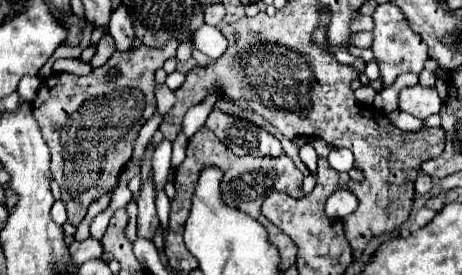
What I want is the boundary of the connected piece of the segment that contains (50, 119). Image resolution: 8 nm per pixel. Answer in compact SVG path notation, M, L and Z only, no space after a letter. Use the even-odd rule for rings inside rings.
M169 42L163 50L147 48L147 46L139 46L131 52L115 50L113 56L101 68L93 68L93 72L87 76L61 72L61 74L51 74L49 78L43 80L37 98L33 100L33 116L39 122L43 140L51 150L51 174L61 188L61 202L67 208L69 224L77 226L83 220L87 206L99 196L111 192L111 188L117 184L121 170L131 160L133 146L141 126L157 110L155 94L153 94L155 70L161 68L167 58L175 56L175 50L177 50L177 42ZM111 70L119 70L119 74L111 76Z

